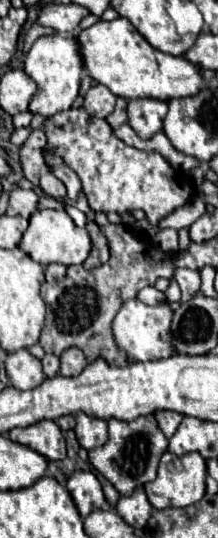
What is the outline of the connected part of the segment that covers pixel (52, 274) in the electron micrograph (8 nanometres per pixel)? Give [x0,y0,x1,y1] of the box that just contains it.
[46,264,66,282]

